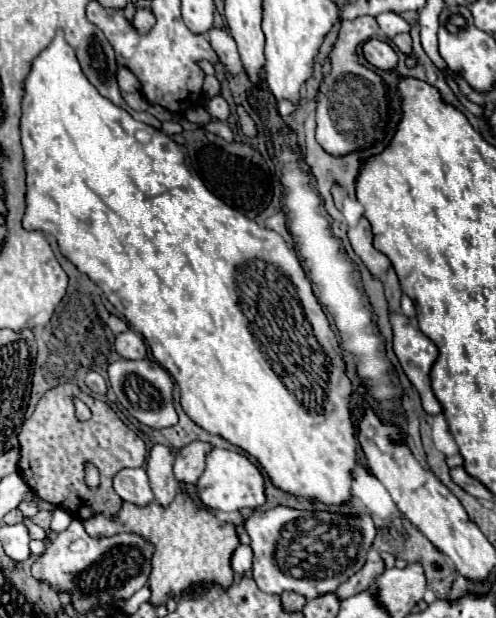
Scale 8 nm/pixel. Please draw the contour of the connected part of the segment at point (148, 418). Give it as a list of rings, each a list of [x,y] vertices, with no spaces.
[[[118,359],[108,367],[108,379],[110,385],[118,397],[118,401],[124,405],[124,409],[136,417],[140,423],[152,427],[152,429],[164,429],[178,423],[178,415],[172,405],[172,379],[164,367],[160,367],[152,359],[142,361],[130,361],[130,359]]]

